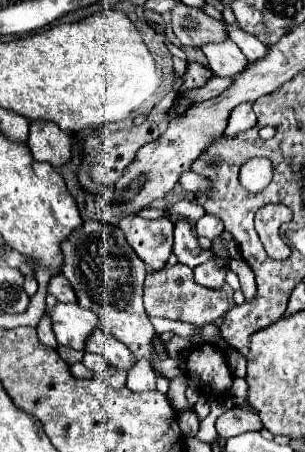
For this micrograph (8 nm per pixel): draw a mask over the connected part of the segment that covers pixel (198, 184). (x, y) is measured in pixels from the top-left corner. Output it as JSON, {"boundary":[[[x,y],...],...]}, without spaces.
{"boundary":[[[192,170],[182,172],[178,184],[180,184],[184,190],[188,190],[188,192],[194,192],[194,190],[208,190],[208,188],[210,188],[210,180],[204,180],[204,176],[196,176]]]}

